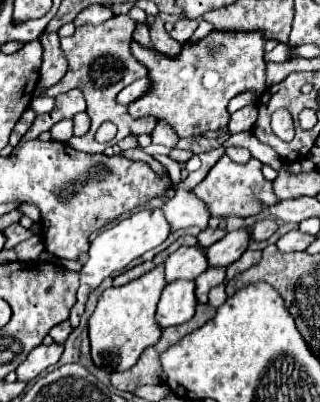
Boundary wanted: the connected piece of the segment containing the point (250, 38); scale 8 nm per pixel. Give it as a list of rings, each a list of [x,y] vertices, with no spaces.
[[[214,31],[200,43],[192,47],[184,47],[182,53],[176,59],[168,59],[166,55],[160,55],[156,51],[144,49],[138,43],[132,43],[132,55],[148,67],[150,79],[154,79],[154,91],[150,95],[144,95],[138,99],[138,103],[130,103],[128,111],[132,117],[144,117],[152,115],[156,119],[162,119],[174,127],[178,137],[190,137],[190,135],[204,135],[206,131],[220,131],[228,125],[230,113],[226,111],[226,105],[232,97],[244,93],[244,91],[262,91],[266,89],[266,77],[264,77],[264,37],[258,31],[252,33],[220,33]]]

